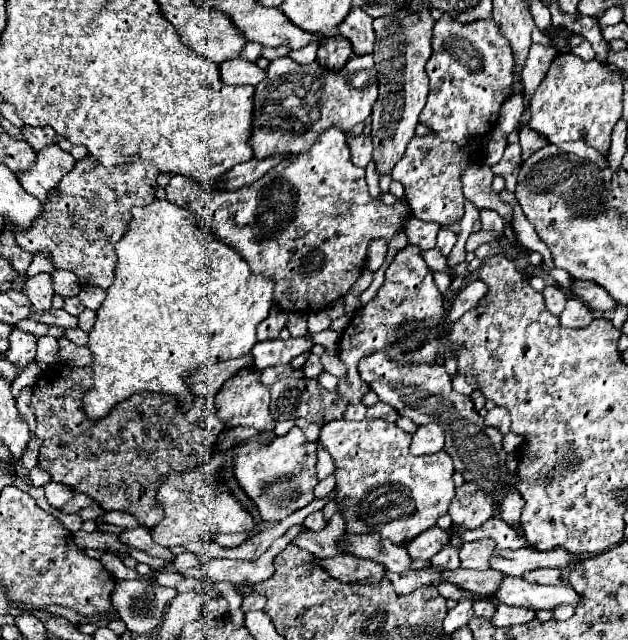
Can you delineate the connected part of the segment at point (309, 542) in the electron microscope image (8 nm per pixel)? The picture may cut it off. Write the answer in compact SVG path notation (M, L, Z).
M337 512L321 532L301 532L299 536L295 536L291 540L291 544L295 544L297 548L301 546L303 550L311 552L313 556L327 558L327 556L343 552L337 548L337 538L343 532L345 532L345 516L341 516L341 512Z

